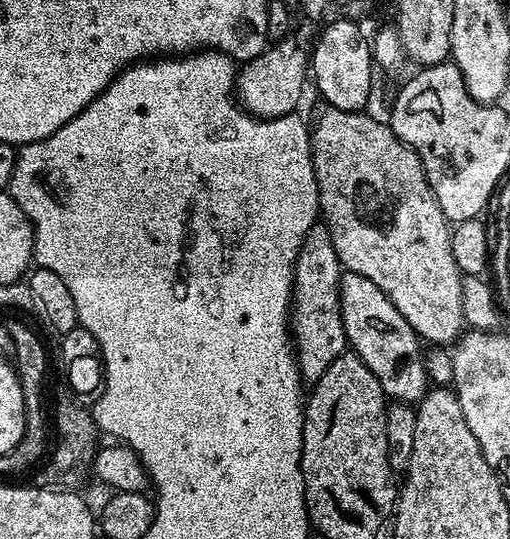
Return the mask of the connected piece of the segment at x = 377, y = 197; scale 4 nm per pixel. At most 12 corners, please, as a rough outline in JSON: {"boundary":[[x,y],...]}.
{"boundary":[[365,113],[310,130],[343,271],[423,343],[464,330],[451,227],[411,150]]}

